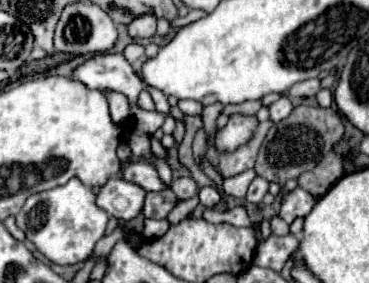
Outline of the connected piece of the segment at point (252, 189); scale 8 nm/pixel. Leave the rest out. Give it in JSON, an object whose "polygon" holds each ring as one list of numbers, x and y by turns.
{"polygon":[[254,177,254,181,252,181,250,187,248,187,246,199,248,199,250,203,258,205,258,203,262,203,262,197,264,197,266,191,268,191,268,181,266,181,266,179,260,179,260,177]]}

